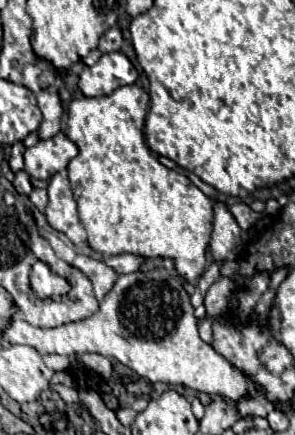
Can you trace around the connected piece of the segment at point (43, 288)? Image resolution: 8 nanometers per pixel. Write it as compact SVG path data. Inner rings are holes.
M37 262L31 270L31 288L39 298L51 298L51 296L63 296L69 292L69 282L49 270L47 264Z

